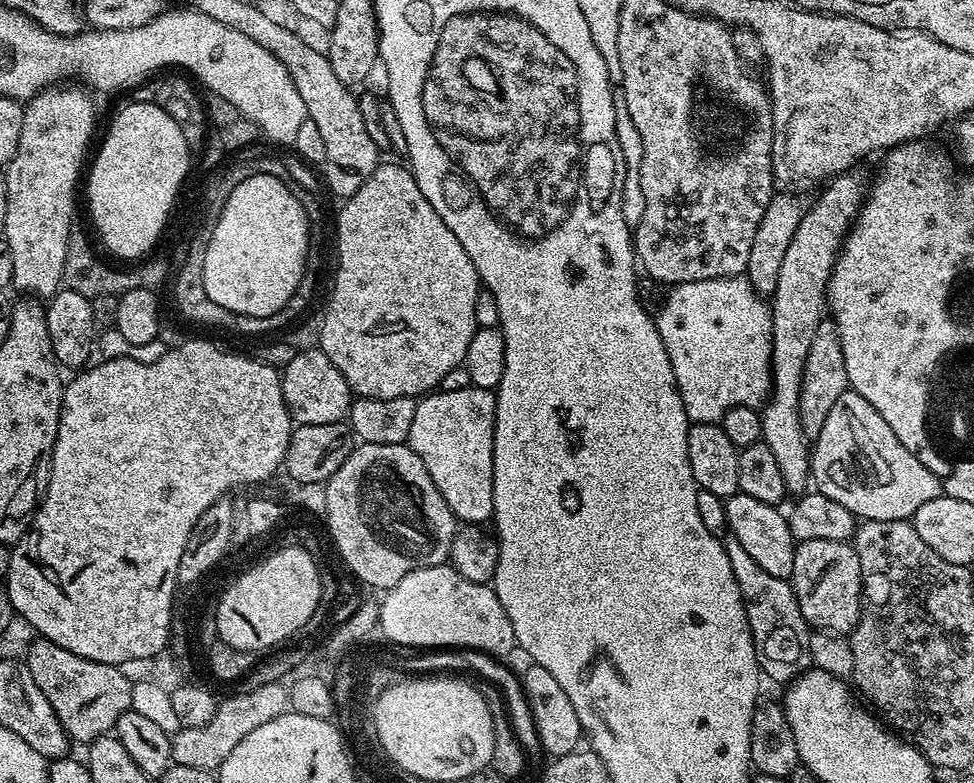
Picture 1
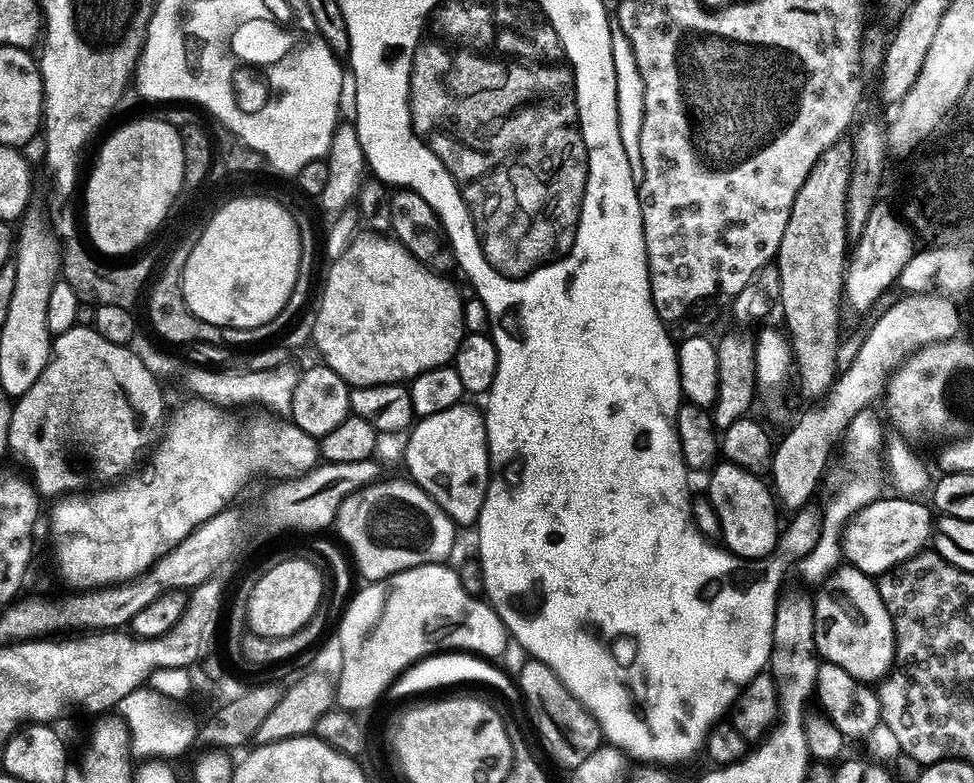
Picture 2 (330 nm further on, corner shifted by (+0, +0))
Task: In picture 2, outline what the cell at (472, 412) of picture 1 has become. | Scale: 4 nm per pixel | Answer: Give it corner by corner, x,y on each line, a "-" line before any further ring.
468,402
455,404
446,410
438,410
438,414
419,417
407,433
406,439
408,441
404,444
404,464
408,467
407,475
412,483
417,484
424,493
431,496
434,503
452,519
453,524
475,525
484,505
490,479
488,435
483,411
479,407
471,408

